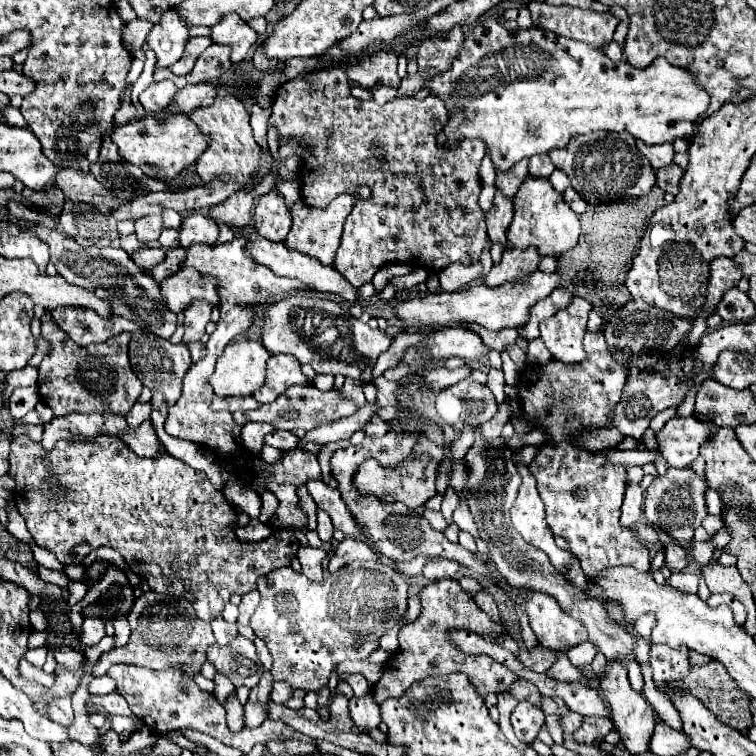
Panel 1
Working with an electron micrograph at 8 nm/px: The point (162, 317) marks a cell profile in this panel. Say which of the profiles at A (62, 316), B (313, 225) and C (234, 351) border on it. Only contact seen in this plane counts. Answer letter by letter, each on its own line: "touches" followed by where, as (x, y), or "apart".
A: touches (120, 316)
B: apart
C: apart

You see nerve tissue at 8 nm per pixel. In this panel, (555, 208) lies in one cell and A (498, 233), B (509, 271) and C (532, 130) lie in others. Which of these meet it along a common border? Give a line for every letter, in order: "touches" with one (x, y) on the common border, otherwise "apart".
A: touches (510, 222)
B: touches (527, 247)
C: apart

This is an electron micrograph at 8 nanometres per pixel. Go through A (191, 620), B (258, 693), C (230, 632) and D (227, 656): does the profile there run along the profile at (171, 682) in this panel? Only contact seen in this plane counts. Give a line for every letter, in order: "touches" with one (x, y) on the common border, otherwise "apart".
A: touches (150, 668)
B: touches (257, 725)
C: apart
D: apart

